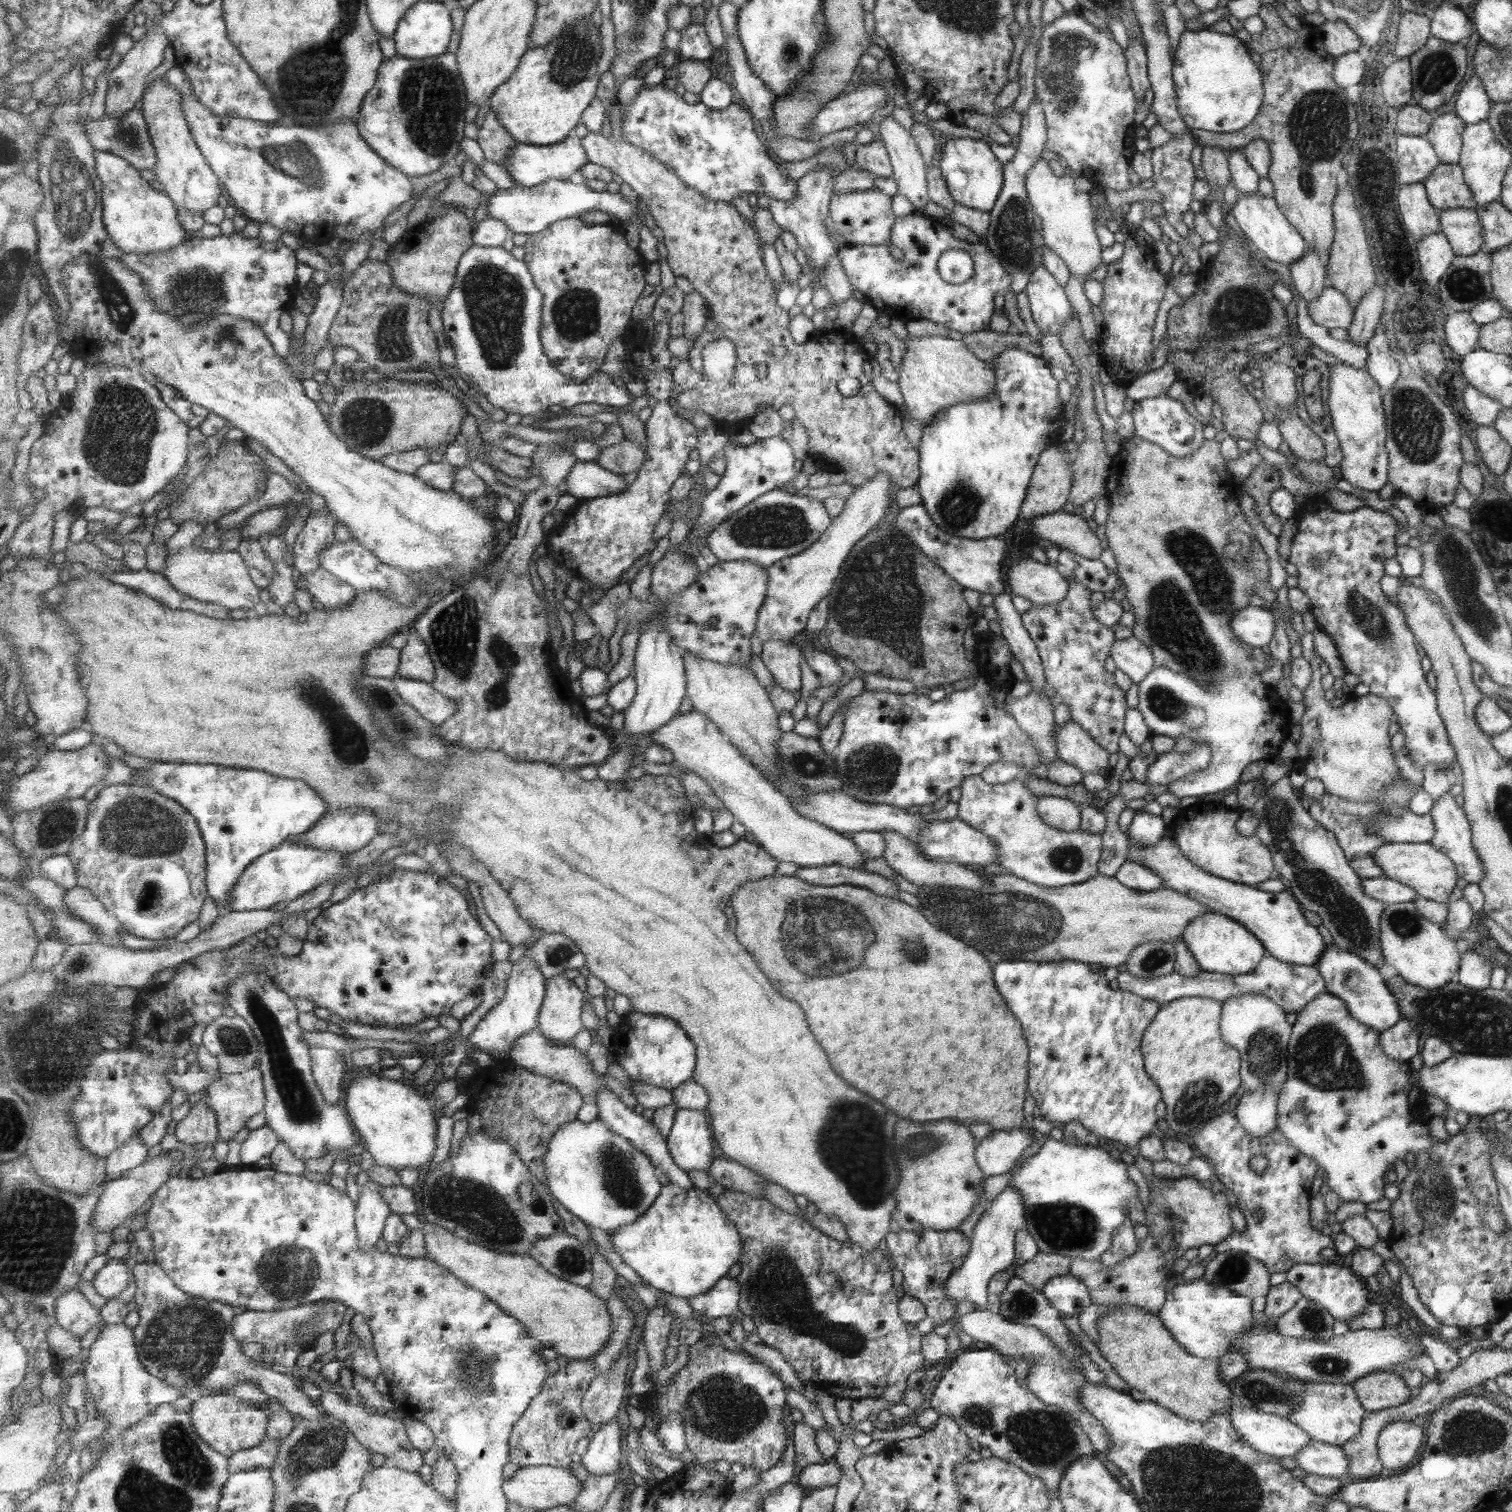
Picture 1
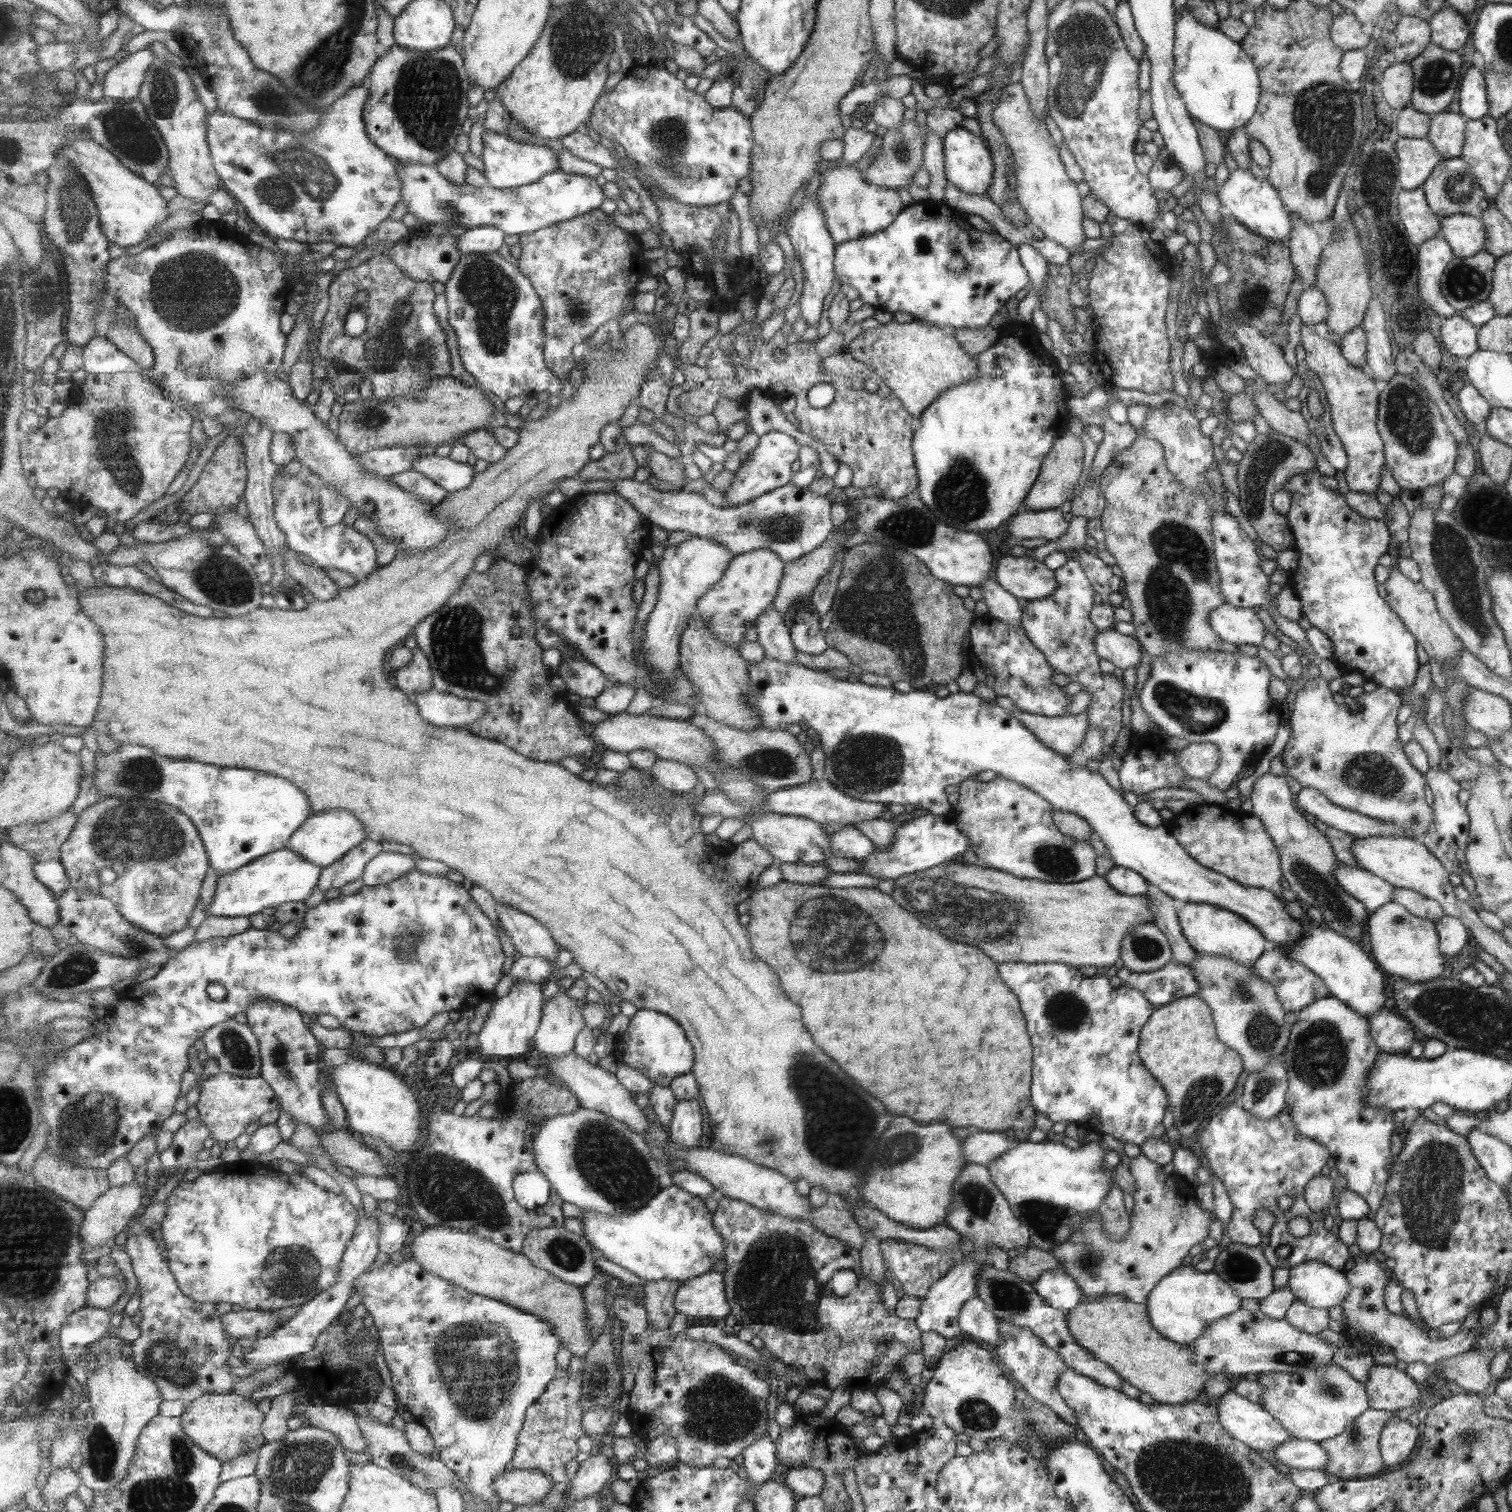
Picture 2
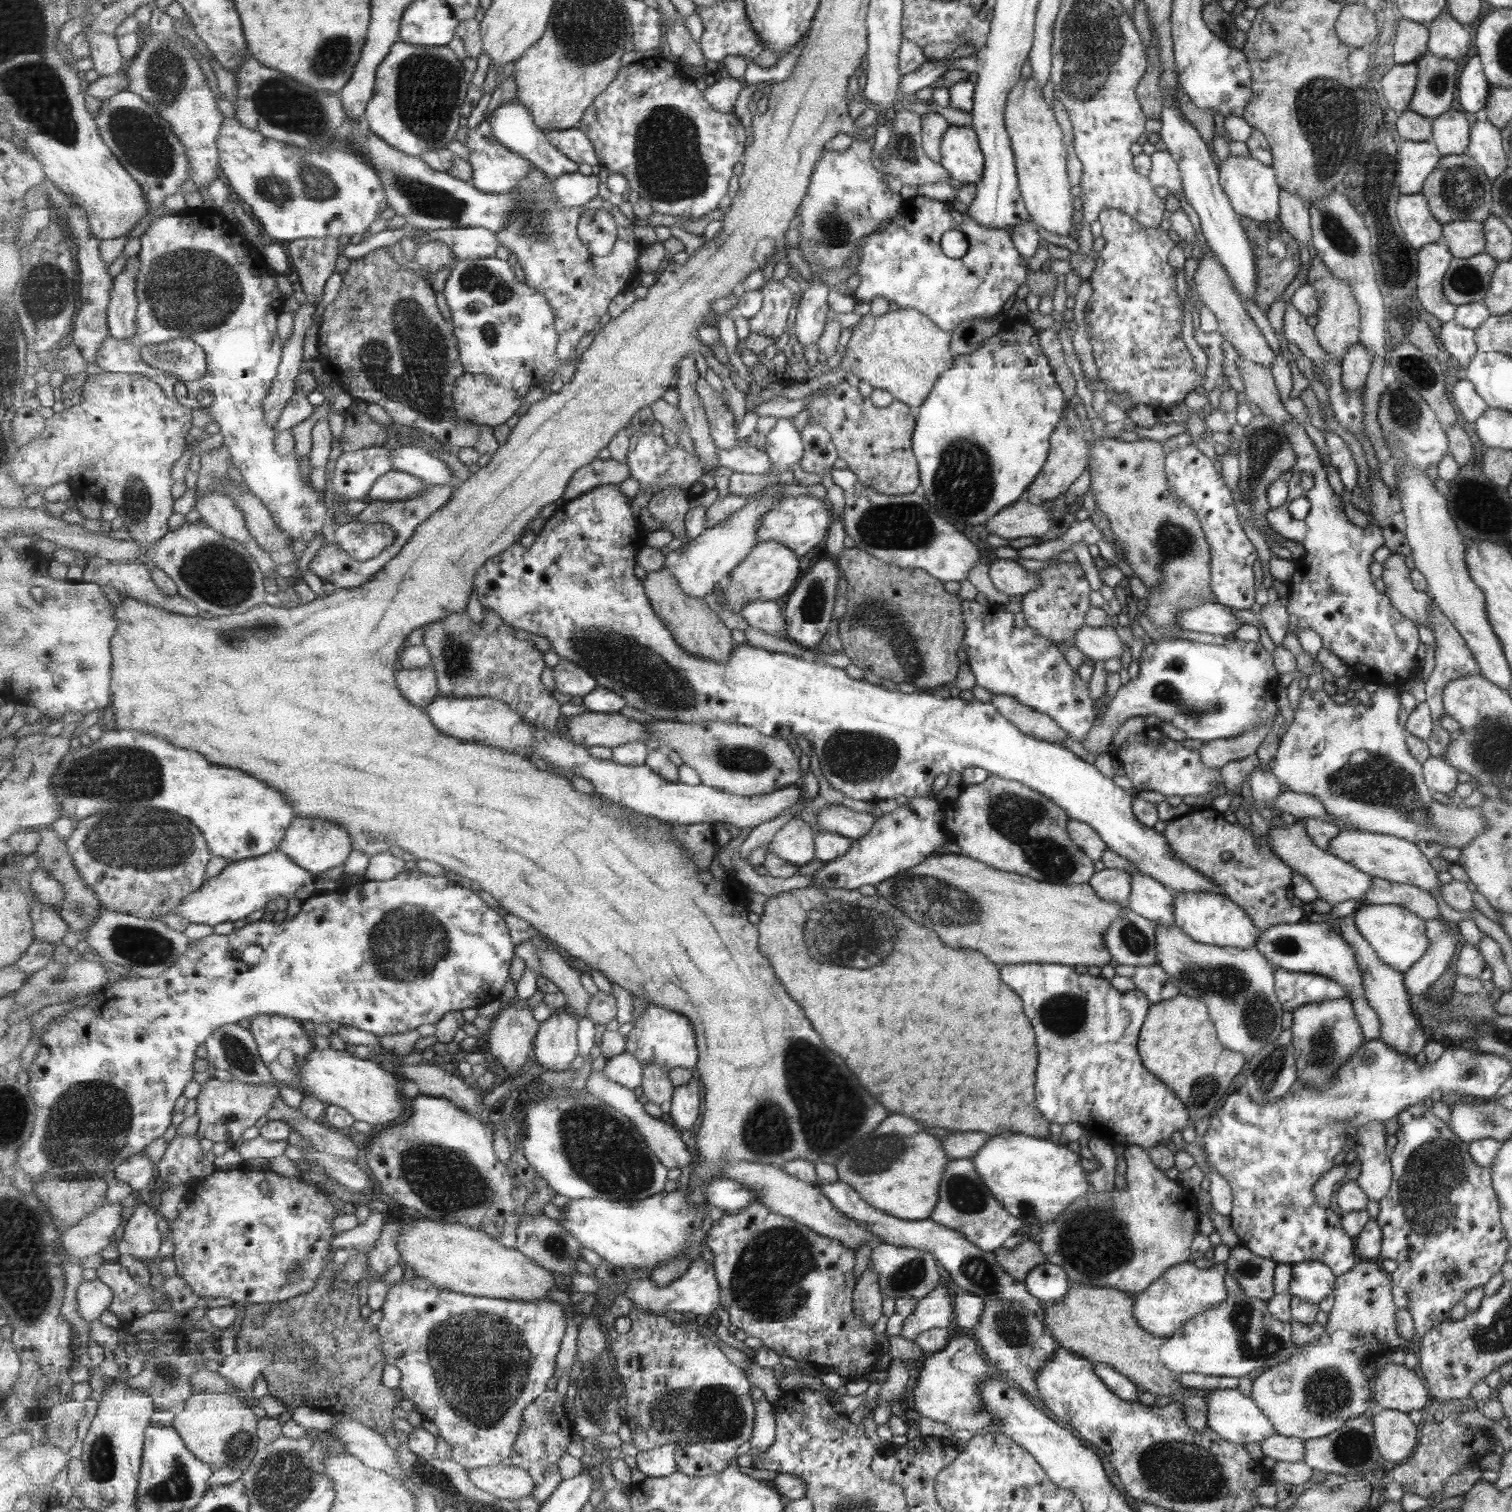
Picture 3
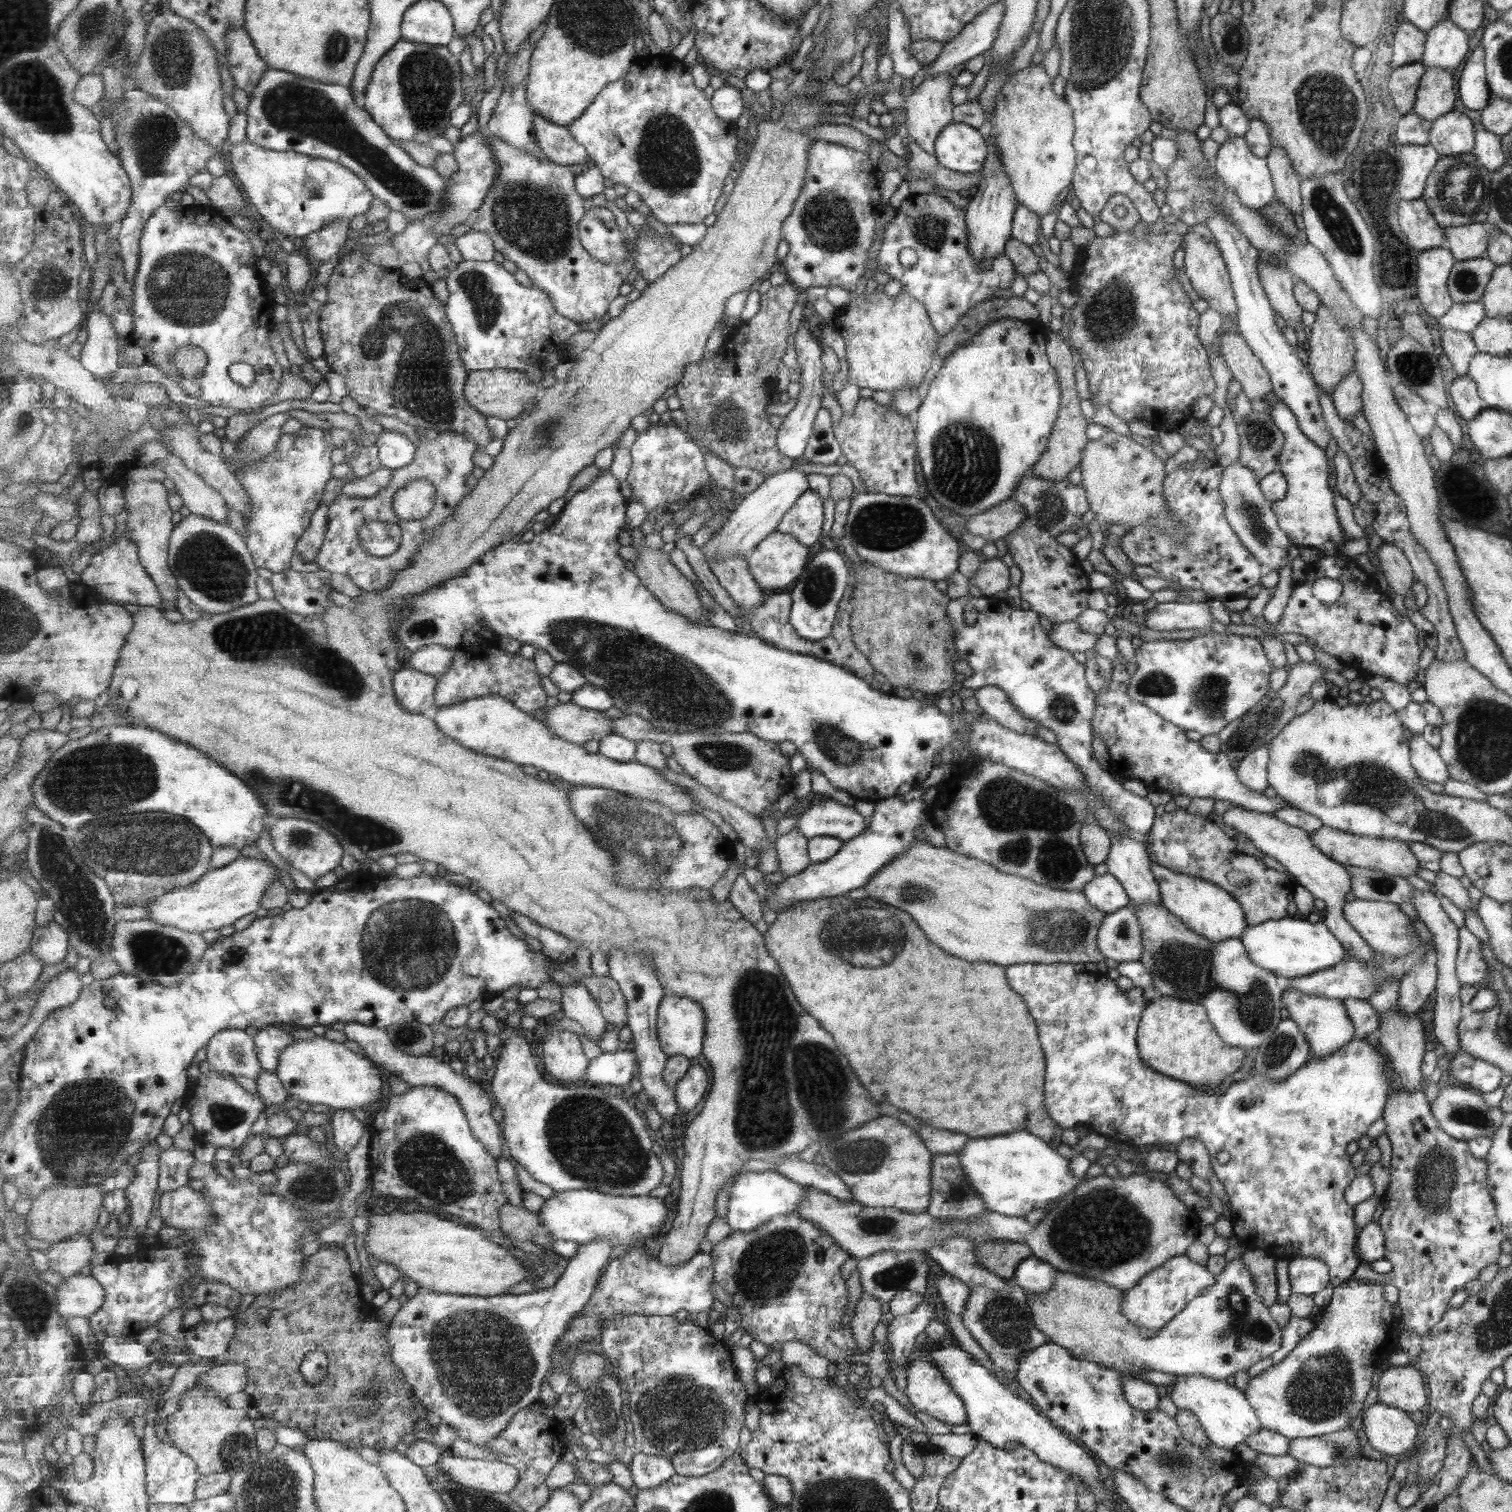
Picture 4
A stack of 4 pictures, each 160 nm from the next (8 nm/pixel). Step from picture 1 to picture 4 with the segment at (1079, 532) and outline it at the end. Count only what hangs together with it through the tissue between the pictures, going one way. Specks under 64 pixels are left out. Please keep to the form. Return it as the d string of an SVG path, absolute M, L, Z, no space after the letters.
M1007 498L977 515L968 516L964 527L970 535L981 536L988 543L993 543L1015 529L1025 516L1023 506Z

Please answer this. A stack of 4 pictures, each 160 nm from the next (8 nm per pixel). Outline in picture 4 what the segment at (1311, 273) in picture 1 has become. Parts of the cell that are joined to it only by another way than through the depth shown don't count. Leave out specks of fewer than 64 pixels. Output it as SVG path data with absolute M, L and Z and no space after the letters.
M1272 146L1266 157L1266 164L1270 165L1270 176L1273 178L1275 199L1285 209L1294 214L1301 214L1300 180L1291 166L1286 152L1278 146Z

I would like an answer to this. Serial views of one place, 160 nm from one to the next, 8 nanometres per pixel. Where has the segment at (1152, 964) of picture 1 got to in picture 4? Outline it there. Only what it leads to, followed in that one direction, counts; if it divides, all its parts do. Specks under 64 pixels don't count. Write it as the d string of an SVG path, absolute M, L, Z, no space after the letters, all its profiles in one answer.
M1132 907L1103 915L1097 929L1097 948L1111 965L1138 960L1142 951L1141 932Z

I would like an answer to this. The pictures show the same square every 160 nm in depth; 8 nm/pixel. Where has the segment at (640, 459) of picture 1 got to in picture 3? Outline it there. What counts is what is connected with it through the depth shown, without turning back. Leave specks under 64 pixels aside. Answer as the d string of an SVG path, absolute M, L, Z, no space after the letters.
M613 458L607 461L596 459L574 474L562 498L572 501L585 493L594 491L598 486L619 485L627 478L631 478L629 464L618 462Z

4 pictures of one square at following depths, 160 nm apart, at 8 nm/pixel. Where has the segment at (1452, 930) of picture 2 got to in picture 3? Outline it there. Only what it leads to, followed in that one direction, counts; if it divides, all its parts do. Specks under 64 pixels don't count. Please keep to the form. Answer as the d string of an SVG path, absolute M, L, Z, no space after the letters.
M1437 918L1425 920L1425 936L1429 938L1429 945L1425 954L1403 973L1402 981L1406 993L1425 994L1427 988L1445 972L1455 950L1460 950L1462 942L1457 942L1448 932L1448 926Z

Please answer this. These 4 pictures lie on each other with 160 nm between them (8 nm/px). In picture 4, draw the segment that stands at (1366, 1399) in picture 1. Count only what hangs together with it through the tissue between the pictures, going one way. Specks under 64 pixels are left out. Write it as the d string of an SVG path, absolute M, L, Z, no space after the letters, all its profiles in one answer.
M1413 1363L1406 1364L1403 1367L1389 1366L1381 1372L1377 1382L1376 1392L1377 1401L1391 1405L1393 1408L1402 1409L1403 1412L1417 1412L1425 1406L1427 1396L1423 1392L1423 1380L1417 1370L1413 1370Z

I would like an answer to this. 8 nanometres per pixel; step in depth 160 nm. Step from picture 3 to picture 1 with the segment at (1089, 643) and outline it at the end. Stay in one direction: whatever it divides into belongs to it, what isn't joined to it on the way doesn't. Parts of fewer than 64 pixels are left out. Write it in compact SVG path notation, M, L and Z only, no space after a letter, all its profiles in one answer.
M1133 635L1117 640L1110 648L1115 669L1127 676L1132 684L1138 685L1154 668L1149 649Z

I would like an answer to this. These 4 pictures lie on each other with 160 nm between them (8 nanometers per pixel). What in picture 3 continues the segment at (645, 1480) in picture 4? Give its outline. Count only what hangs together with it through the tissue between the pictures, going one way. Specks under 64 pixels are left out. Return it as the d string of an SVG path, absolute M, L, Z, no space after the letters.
M665 1444L653 1450L640 1451L636 1456L638 1470L646 1477L667 1477L677 1472L675 1445Z

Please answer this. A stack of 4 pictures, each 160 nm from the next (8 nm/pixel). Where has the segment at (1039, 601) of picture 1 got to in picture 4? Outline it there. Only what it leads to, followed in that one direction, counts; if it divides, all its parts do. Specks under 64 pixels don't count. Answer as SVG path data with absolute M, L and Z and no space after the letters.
M999 558L981 560L980 567L969 580L975 588L979 588L983 597L991 597L995 592L1009 588L1008 565Z

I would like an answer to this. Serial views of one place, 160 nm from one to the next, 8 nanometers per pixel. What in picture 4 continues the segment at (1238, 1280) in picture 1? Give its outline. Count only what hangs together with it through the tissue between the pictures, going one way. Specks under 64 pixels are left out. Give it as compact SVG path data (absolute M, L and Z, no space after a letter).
M1246 1249L1240 1258L1253 1278L1255 1289L1262 1303L1268 1308L1277 1300L1275 1258L1265 1254L1265 1251Z

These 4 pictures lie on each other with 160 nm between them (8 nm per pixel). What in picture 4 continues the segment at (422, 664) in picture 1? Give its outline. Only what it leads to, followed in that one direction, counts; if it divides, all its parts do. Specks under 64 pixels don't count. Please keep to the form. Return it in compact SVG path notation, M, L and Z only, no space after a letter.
M404 666L394 677L394 688L399 703L407 712L427 712L427 708L436 706L438 678L435 676Z

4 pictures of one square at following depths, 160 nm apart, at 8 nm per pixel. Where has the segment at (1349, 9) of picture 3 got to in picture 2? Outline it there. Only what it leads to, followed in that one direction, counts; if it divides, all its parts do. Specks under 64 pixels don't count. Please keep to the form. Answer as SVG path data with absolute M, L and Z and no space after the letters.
M1344 12L1334 16L1331 23L1331 40L1344 51L1365 48L1369 38L1361 32L1361 23L1351 12Z

